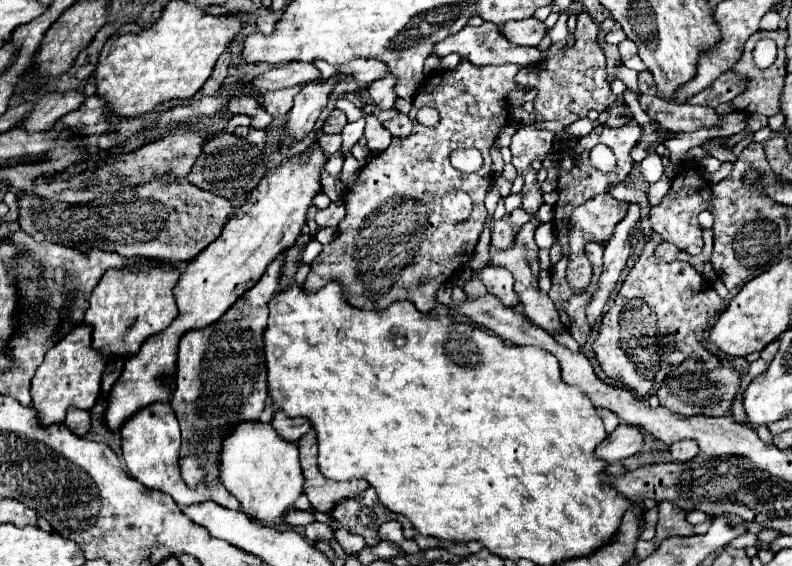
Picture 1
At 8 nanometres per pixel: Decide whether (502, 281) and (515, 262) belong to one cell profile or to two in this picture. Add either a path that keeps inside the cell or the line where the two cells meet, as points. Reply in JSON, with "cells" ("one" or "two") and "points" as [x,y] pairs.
{"cells":"two","points":[[490,264],[503,266],[506,270],[509,270],[509,273],[512,273],[514,279],[513,287],[519,300],[518,308]]}

